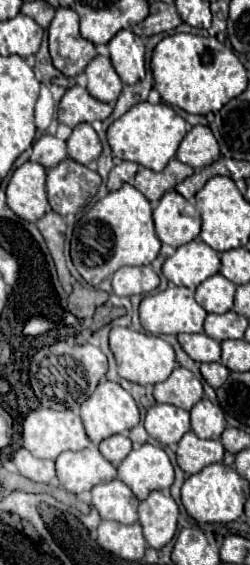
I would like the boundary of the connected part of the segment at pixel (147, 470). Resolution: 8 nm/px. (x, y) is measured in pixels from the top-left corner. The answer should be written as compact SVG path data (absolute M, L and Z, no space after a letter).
M144 443L132 449L118 465L118 479L124 481L138 499L146 499L154 489L170 489L174 469L162 447Z

